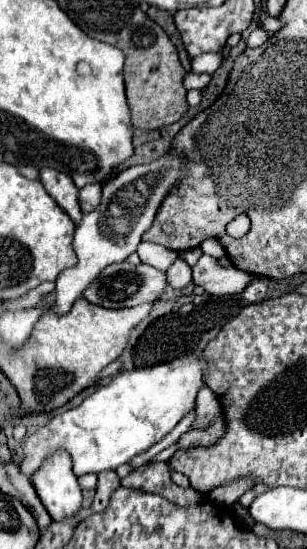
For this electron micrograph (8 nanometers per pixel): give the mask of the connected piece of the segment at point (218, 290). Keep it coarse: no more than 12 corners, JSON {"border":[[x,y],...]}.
{"border":[[201,256],[193,282],[213,296],[245,290],[253,276]]}

